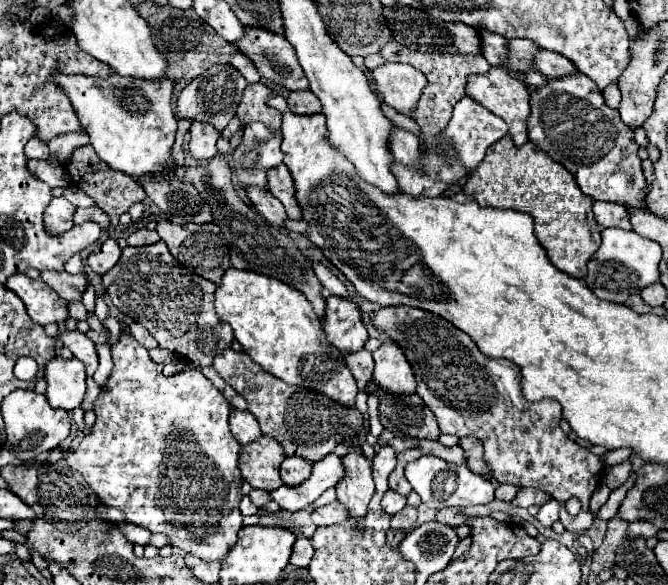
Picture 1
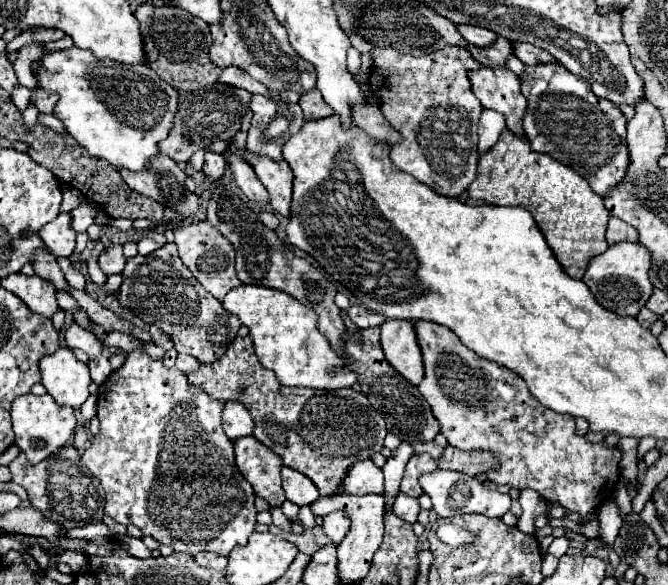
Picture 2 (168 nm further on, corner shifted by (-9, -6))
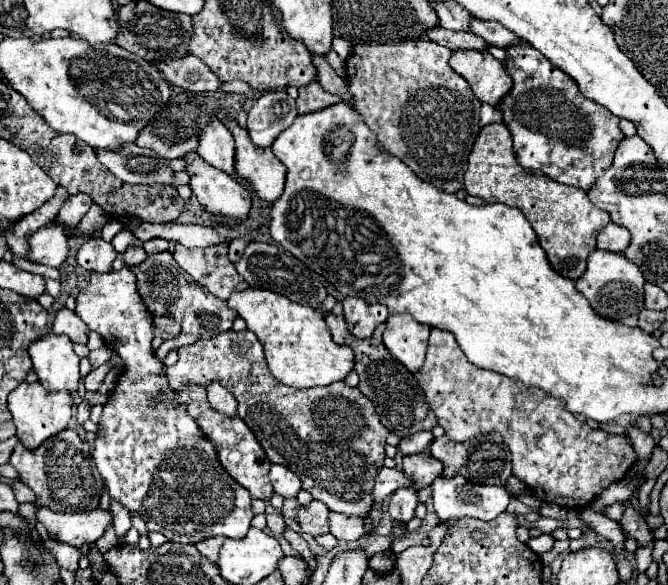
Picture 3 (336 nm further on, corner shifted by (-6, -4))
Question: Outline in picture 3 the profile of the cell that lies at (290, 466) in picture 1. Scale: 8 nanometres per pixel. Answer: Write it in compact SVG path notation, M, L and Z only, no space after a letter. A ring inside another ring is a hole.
M272 464L270 468L270 482L276 494L284 498L294 498L300 490L300 480L296 480L296 474L282 464Z

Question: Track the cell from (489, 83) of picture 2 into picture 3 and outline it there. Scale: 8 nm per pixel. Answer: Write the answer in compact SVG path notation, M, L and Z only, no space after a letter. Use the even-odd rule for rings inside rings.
M476 50L452 52L450 66L454 72L468 80L480 102L498 106L498 102L512 88L512 78L504 72L502 62L496 60L490 52Z

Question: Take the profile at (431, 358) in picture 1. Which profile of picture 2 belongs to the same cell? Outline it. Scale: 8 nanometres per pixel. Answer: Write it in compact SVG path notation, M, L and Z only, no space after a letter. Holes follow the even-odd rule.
M427 320L413 322L413 328L417 332L417 342L423 352L425 364L425 378L419 384L419 392L431 406L433 416L441 424L441 434L451 446L461 450L489 450L497 458L495 468L485 474L487 480L491 480L497 486L509 486L517 490L533 488L541 494L541 498L557 502L567 510L575 510L583 518L595 512L613 496L613 488L619 482L621 460L621 452L617 448L589 444L583 436L577 436L575 418L539 406L539 402L535 402L535 398L527 394L525 380L519 374L495 362L479 358L449 328Z

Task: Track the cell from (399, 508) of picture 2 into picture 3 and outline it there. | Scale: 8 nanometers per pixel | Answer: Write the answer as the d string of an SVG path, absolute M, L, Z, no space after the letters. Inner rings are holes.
M402 488L402 490L396 490L392 496L390 496L390 502L388 502L388 512L394 520L402 520L402 522L408 522L414 518L414 510L418 506L418 496L412 488Z

